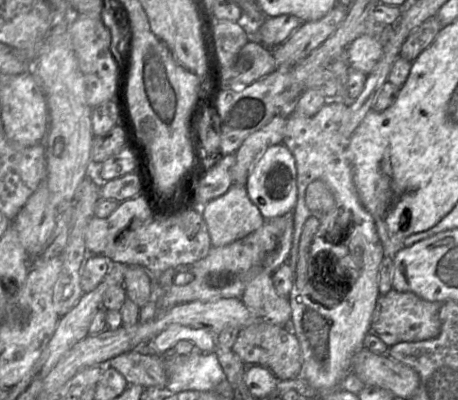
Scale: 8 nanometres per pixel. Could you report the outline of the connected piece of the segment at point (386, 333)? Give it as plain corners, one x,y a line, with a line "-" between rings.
394,289
380,295
371,320
370,333
379,337
388,347
401,342
417,342
436,338
441,332
439,310
442,302
427,301
412,292

